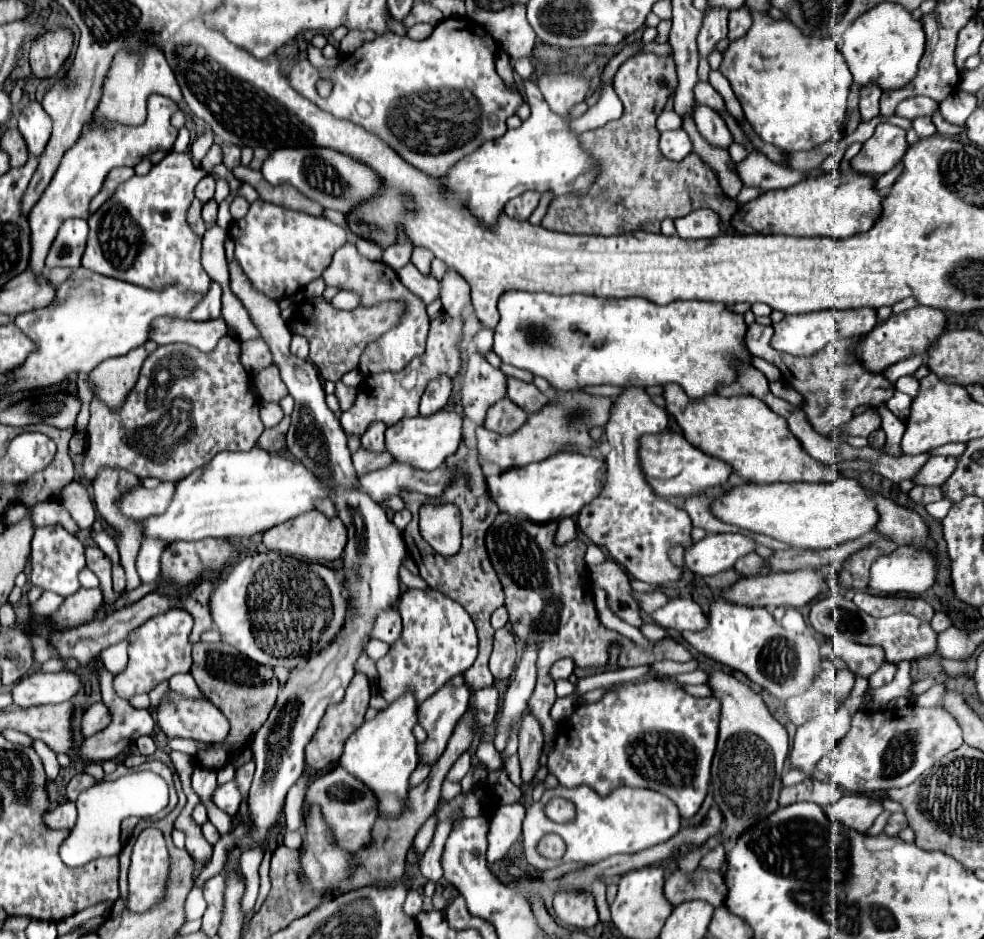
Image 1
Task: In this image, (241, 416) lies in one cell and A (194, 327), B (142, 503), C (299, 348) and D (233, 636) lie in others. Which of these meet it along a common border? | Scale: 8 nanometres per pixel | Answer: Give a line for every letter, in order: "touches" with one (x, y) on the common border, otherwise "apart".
A: touches (195, 347)
B: touches (169, 480)
C: apart
D: apart

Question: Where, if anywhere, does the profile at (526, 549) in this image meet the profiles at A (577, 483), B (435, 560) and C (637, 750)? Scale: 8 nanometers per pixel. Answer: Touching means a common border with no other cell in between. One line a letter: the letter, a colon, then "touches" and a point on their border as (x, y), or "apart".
A: touches (527, 519)
B: touches (490, 560)
C: touches (556, 732)

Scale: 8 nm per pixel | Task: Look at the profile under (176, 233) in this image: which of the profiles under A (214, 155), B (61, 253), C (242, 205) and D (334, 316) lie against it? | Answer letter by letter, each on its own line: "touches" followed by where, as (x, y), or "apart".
A: touches (202, 168)
B: touches (86, 242)
C: apart
D: apart

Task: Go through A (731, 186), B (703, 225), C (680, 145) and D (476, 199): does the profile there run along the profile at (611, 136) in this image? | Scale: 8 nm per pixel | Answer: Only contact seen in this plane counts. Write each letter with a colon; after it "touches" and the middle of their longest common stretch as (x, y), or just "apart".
A: touches (717, 175)
B: touches (703, 208)
C: touches (666, 156)
D: touches (598, 172)

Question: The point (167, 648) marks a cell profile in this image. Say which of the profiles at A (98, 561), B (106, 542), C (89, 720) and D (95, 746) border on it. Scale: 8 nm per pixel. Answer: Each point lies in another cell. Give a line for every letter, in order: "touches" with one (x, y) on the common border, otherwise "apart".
A: apart
B: apart
C: apart
D: touches (116, 692)

